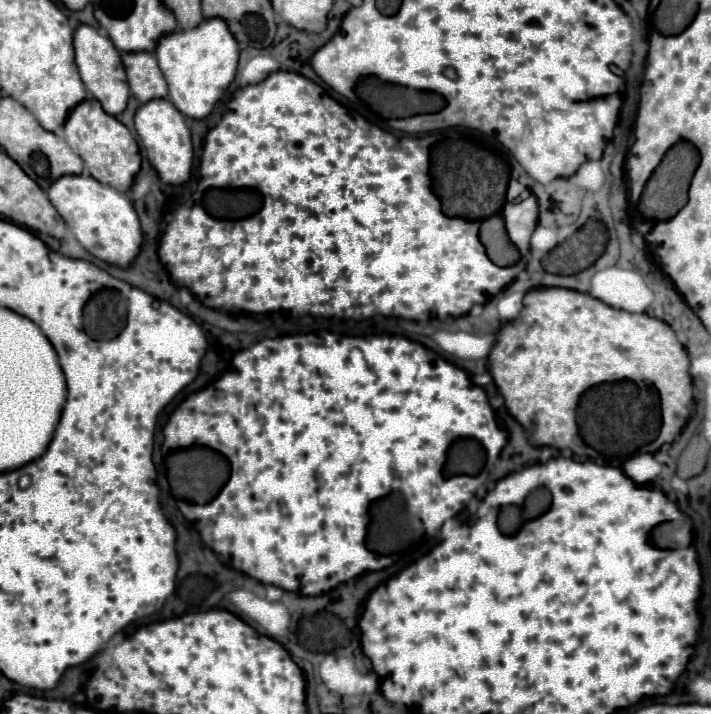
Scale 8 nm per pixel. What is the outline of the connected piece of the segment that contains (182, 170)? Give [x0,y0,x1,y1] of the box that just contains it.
[134,99,194,185]

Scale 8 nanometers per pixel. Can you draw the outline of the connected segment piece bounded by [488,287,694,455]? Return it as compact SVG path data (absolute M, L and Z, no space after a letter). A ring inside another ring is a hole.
M536 289L524 295L524 307L516 321L502 325L496 345L490 351L490 373L506 401L508 411L518 419L518 423L528 433L528 441L532 445L548 445L556 449L570 449L576 455L584 451L584 441L580 433L576 433L576 401L584 393L584 389L614 381L614 379L630 379L638 383L654 385L660 391L660 407L662 407L662 429L658 439L648 445L648 449L660 449L664 443L672 443L676 435L688 421L688 405L694 401L692 377L688 375L690 359L684 345L676 339L676 333L664 321L650 317L646 313L628 313L620 309L612 309L586 293L572 289Z

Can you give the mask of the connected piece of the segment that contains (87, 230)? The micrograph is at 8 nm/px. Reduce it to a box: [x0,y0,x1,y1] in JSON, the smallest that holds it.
[48,171,142,269]

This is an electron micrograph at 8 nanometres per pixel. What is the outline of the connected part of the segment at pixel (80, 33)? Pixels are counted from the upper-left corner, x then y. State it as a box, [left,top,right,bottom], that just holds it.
[74,25,130,115]

